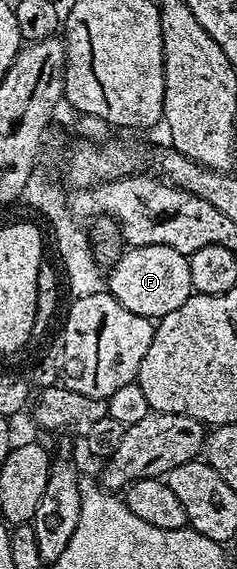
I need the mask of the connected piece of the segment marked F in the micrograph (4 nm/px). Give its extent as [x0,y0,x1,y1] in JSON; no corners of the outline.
[108,244,195,320]

